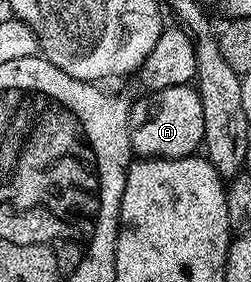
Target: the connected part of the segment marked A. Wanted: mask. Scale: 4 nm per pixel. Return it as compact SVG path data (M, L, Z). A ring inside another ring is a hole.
M195 85L167 86L159 91L156 107L140 102L131 107L128 135L133 155L141 158L190 158L203 147L202 100Z

